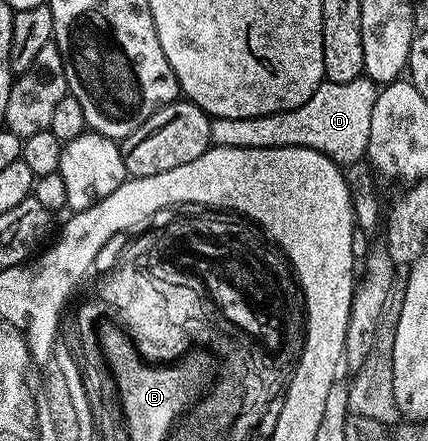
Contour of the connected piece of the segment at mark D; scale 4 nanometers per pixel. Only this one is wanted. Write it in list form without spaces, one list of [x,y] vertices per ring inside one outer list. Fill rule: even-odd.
[[[364,74],[358,80],[352,80],[346,84],[325,80],[315,90],[315,94],[311,94],[311,98],[307,98],[307,102],[286,112],[276,112],[255,118],[210,119],[211,141],[218,148],[289,148],[293,143],[308,143],[316,145],[318,148],[328,148],[330,151],[344,151],[344,148],[347,148],[348,158],[355,157],[365,147],[370,108],[375,104],[378,91],[378,85]]]

